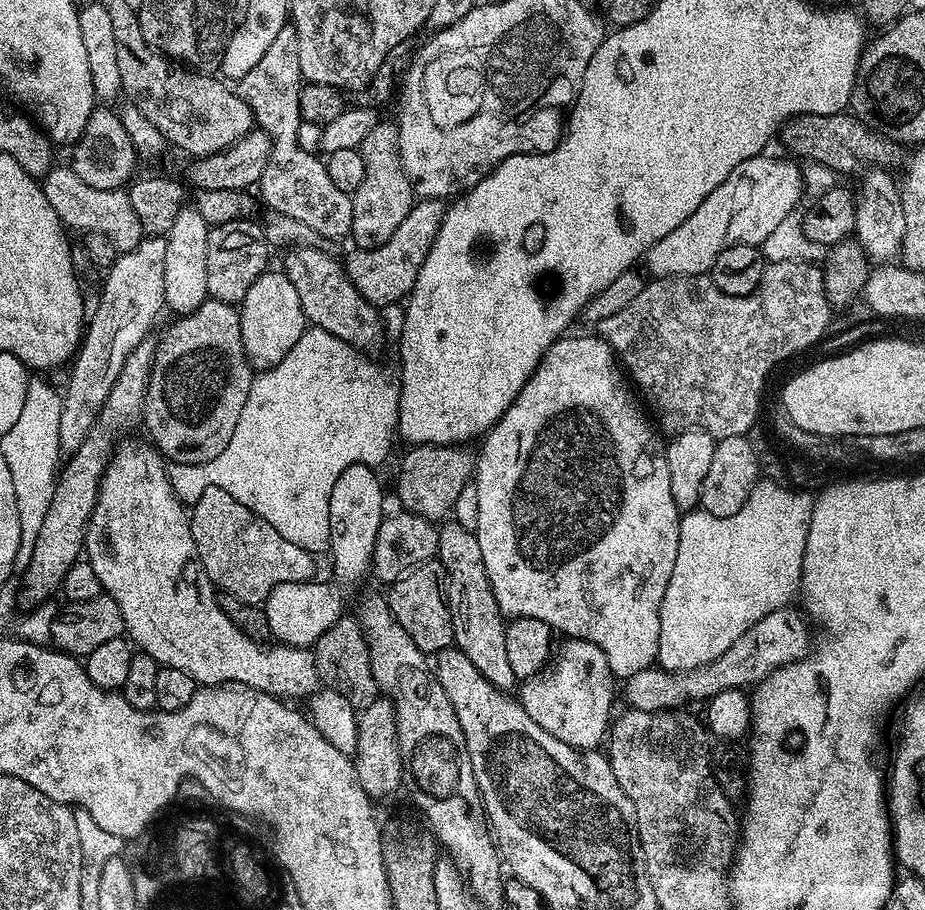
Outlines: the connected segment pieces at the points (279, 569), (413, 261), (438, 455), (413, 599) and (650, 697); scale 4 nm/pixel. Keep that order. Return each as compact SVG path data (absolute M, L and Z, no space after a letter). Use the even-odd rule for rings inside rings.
M246 506L240 508L240 524L196 524L194 542L202 566L213 585L221 593L229 592L234 599L244 604L260 604L263 600L265 603L280 588L279 584L293 586L315 577L312 576L316 572L313 553L302 550L302 546L294 546L294 542L286 542L278 530L271 528L261 516L255 516Z
M420 198L413 203L410 214L402 218L402 226L394 230L394 234L386 242L376 248L352 250L348 260L343 261L345 272L354 282L358 291L369 302L377 306L396 304L411 293L414 282L418 278L418 270L422 270L422 262L426 262L426 254L434 242L444 221L446 204L440 198Z
M423 442L409 447L409 452L400 460L400 473L396 476L396 496L400 499L399 507L406 512L413 512L422 518L433 522L440 522L443 516L453 515L458 494L474 476L474 452L468 446L460 444L438 444L435 442Z
M433 558L407 572L400 577L399 580L391 581L389 592L386 592L388 609L394 614L394 618L398 622L398 626L402 626L410 634L410 638L414 640L414 645L418 650L425 654L439 654L453 647L452 639L452 615L448 609L448 601L446 599L446 588L442 581L445 579L444 565L439 559Z
M795 607L780 608L760 619L748 631L744 631L714 662L706 666L695 667L688 671L666 671L659 666L640 670L625 679L622 696L631 708L650 710L651 712L673 711L685 707L688 702L706 702L722 692L740 690L754 686L768 677L774 670L788 664L794 664L807 656L800 650L800 640L810 650L812 632L805 615ZM792 656L792 658L784 658Z

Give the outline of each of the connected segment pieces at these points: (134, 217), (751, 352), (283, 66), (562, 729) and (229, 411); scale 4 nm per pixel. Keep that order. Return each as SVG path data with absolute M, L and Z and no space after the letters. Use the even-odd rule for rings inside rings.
M54 166L44 177L42 187L46 194L46 202L54 206L54 214L64 224L65 229L81 228L81 233L101 232L114 242L117 253L134 250L146 236L142 230L142 222L138 222L138 214L134 214L134 206L130 206L127 191L115 188L114 190L98 190L94 186L86 186L78 174L74 174L71 167Z
M795 260L769 263L759 286L748 296L728 296L707 275L649 279L628 306L599 323L598 332L612 349L626 352L622 364L629 377L644 375L640 388L653 409L692 408L696 428L703 428L713 438L748 436L760 416L760 395L772 367L818 343L832 315L821 269L815 263Z
M290 22L284 24L273 43L262 54L262 59L236 82L236 91L239 97L251 108L253 121L264 133L273 133L278 128L276 121L288 123L296 122L300 128L303 120L301 118L301 104L299 102L300 91L304 85L302 78L302 49L299 46L297 32ZM294 106L294 110L282 110Z
M571 638L563 642L561 648L559 645L555 649L550 664L552 672L541 670L535 676L527 677L526 684L537 688L541 698L548 703L535 709L534 715L538 726L554 734L554 738L581 750L596 750L605 741L613 719L612 703L616 696L618 700L618 684L610 670L610 662L606 662L606 654L602 654L598 645Z
M211 298L203 300L198 306L198 310L193 312L185 312L164 332L164 337L159 337L156 347L156 357L154 358L154 366L150 374L150 382L148 383L148 393L146 394L146 402L144 403L143 427L148 427L151 443L158 449L161 457L167 458L172 464L201 464L202 462L210 462L214 458L218 458L218 454L222 454L222 450L226 450L230 438L234 438L234 426L238 426L238 418L241 417L242 406L246 406L246 394L250 394L250 386L254 379L254 369L248 361L246 350L243 348L242 326L240 325L240 310L235 304L227 304L226 302L218 302Z

